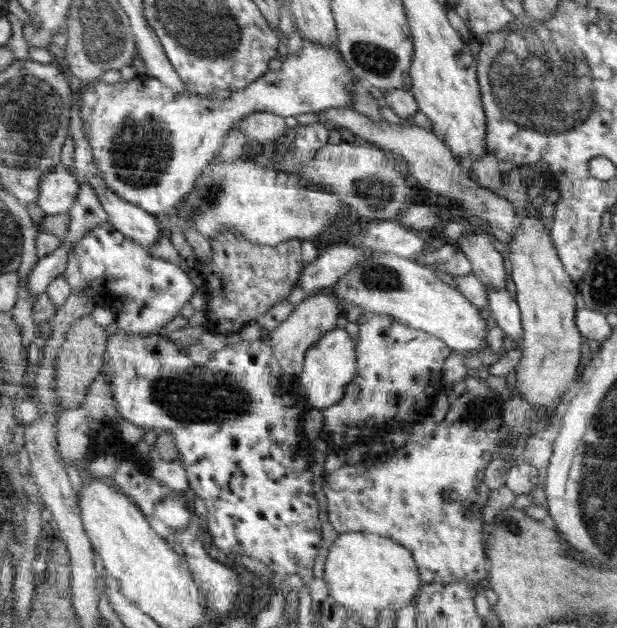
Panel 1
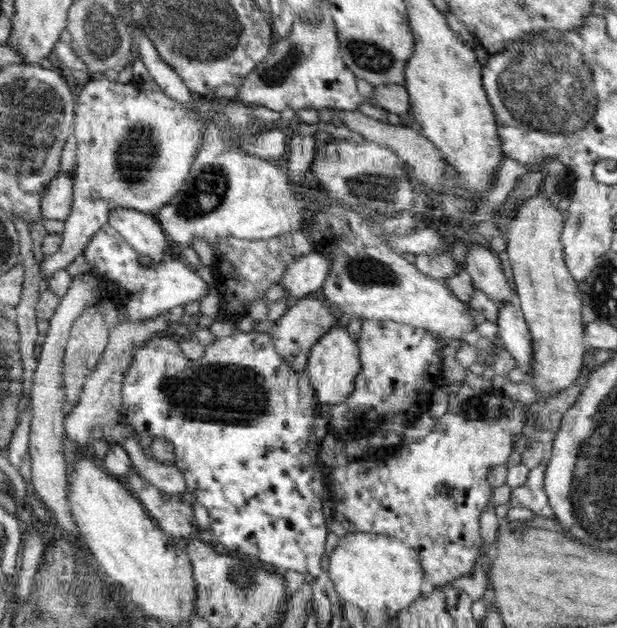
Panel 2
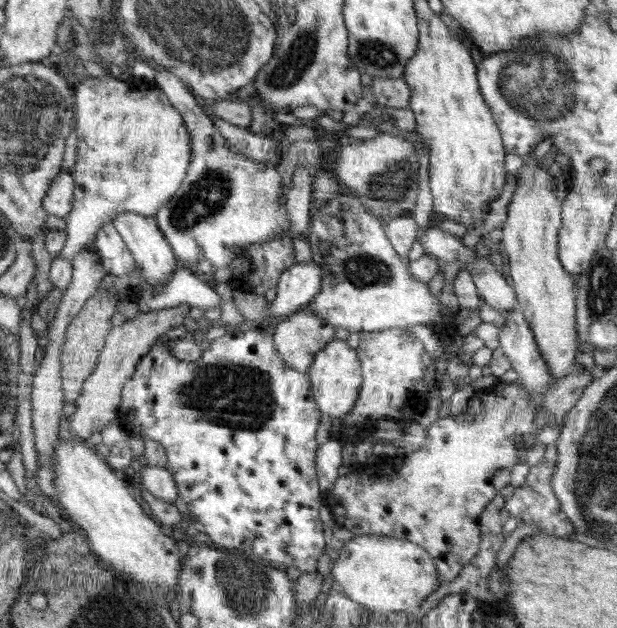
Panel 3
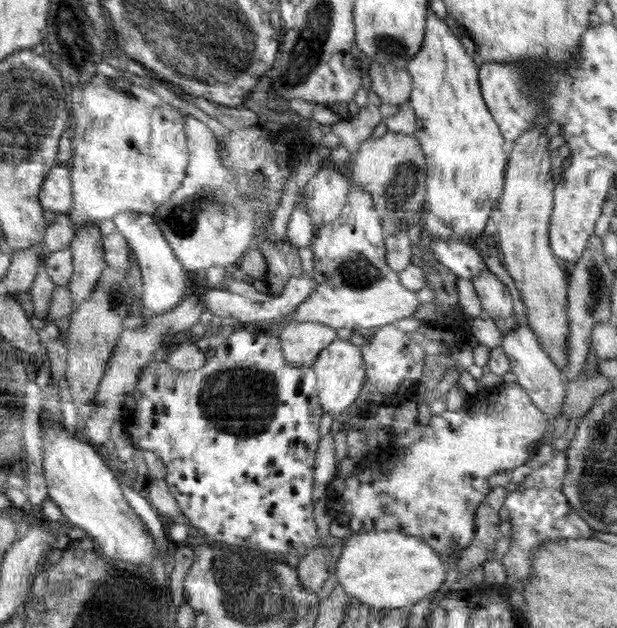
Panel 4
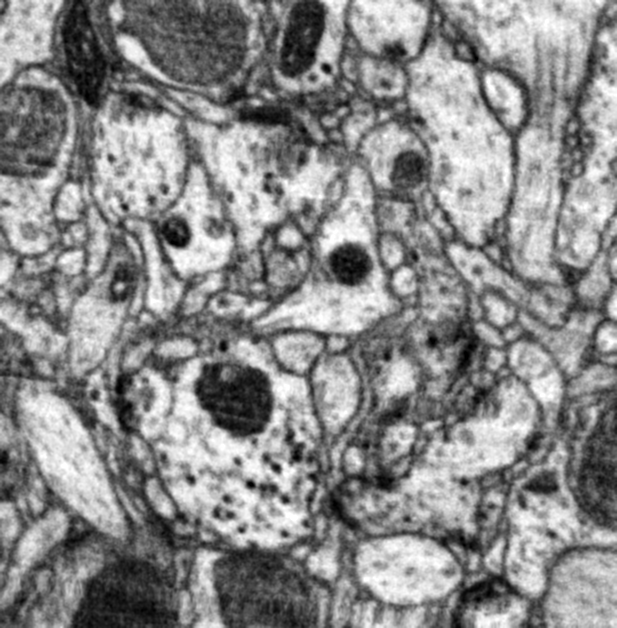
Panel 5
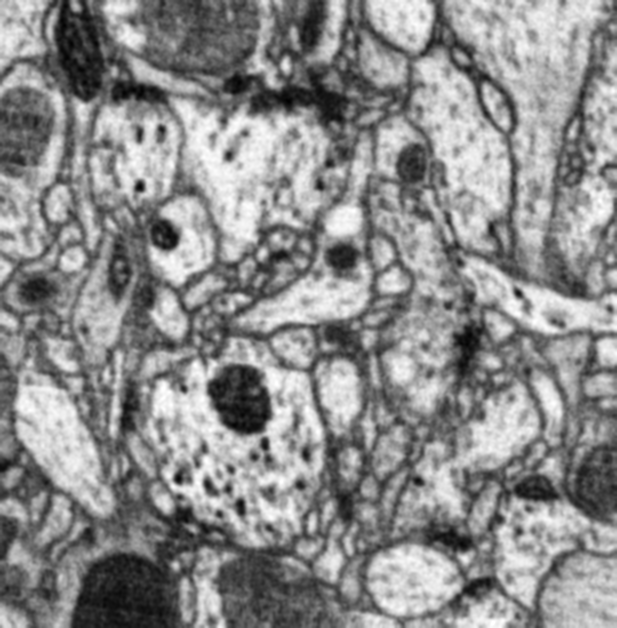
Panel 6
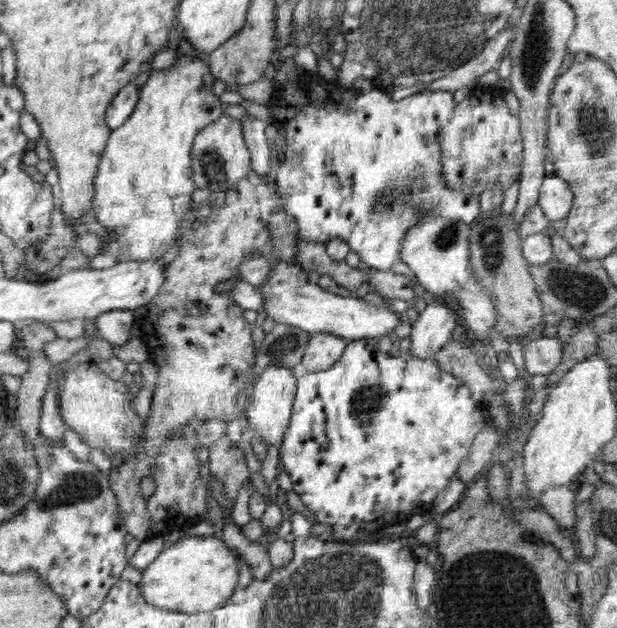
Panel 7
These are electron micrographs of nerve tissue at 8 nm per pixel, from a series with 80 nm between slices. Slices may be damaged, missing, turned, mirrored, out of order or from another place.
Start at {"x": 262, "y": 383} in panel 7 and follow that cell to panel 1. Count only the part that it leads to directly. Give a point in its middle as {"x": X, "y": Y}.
{"x": 328, "y": 369}

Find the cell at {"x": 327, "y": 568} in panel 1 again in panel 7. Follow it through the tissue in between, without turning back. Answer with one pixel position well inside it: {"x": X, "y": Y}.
{"x": 198, "y": 574}

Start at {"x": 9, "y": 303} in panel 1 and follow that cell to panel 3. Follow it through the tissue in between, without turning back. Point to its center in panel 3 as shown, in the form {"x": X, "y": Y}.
{"x": 14, "y": 283}

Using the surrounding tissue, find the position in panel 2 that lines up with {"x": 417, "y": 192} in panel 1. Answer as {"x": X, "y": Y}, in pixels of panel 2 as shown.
{"x": 412, "y": 194}

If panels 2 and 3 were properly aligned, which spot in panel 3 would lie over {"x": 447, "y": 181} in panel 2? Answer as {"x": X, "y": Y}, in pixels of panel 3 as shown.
{"x": 449, "y": 178}

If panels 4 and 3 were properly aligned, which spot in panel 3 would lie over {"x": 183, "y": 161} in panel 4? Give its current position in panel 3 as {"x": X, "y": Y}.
{"x": 180, "y": 160}

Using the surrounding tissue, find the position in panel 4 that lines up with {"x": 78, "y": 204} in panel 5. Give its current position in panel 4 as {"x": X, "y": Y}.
{"x": 66, "y": 192}

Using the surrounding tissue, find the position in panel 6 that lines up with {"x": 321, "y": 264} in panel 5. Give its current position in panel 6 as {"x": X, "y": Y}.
{"x": 317, "y": 258}

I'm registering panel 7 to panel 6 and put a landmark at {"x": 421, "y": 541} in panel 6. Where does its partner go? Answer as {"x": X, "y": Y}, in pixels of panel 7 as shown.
{"x": 193, "y": 538}

